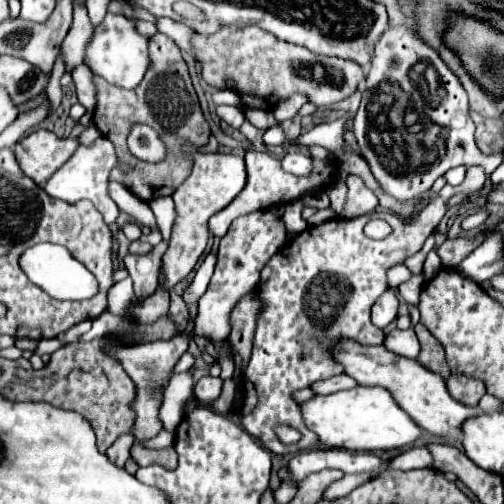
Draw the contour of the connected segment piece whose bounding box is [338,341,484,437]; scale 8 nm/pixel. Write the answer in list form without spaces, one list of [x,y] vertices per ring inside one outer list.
[[[342,341],[342,353],[338,353],[338,361],[342,361],[344,373],[354,377],[358,385],[366,385],[366,387],[378,385],[378,387],[388,389],[398,401],[398,405],[402,405],[402,409],[410,413],[416,425],[422,427],[424,431],[430,431],[432,435],[446,437],[450,431],[462,429],[464,421],[484,413],[478,405],[470,407],[470,405],[456,401],[448,393],[446,381],[442,379],[440,373],[426,369],[422,363],[414,359],[398,357],[396,353],[390,353],[384,345],[366,347],[366,345],[354,345],[354,341]]]

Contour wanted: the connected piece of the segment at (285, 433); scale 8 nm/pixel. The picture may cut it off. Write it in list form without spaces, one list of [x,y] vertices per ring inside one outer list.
[[[276,425],[274,427],[278,439],[284,443],[284,445],[290,445],[290,443],[298,443],[302,439],[302,433],[290,425]]]

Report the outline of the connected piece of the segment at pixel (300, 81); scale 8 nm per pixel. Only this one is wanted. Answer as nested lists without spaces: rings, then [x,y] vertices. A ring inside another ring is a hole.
[[[258,27],[220,29],[210,37],[194,33],[192,43],[202,63],[204,79],[212,87],[224,89],[224,81],[230,77],[234,81],[234,89],[242,97],[242,107],[272,111],[282,97],[296,91],[306,93],[310,103],[328,107],[350,97],[358,89],[358,83],[366,79],[366,71],[354,61],[314,55],[308,49],[284,43]]]

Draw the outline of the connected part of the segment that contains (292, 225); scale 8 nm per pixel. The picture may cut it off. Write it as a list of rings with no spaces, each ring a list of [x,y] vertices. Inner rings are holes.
[[[290,201],[290,203],[286,203],[286,213],[284,213],[284,217],[282,217],[282,221],[284,221],[284,225],[286,225],[286,233],[290,233],[290,235],[294,235],[294,233],[300,233],[302,229],[306,229],[308,227],[308,223],[304,221],[304,217],[302,217],[302,203],[300,201]]]

